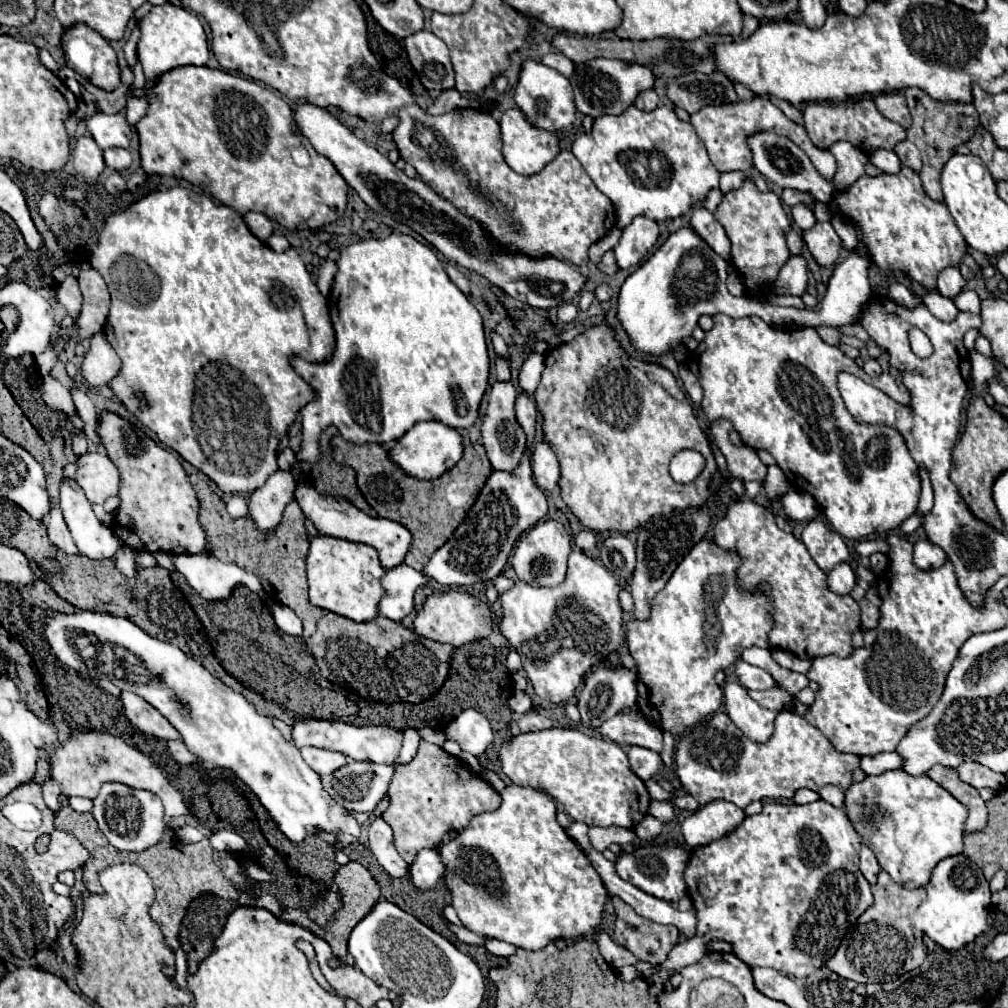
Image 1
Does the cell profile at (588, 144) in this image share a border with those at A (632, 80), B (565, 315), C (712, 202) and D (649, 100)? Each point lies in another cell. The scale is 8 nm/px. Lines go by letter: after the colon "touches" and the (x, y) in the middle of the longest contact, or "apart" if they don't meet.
A: touches (613, 114)
B: apart
C: touches (707, 193)
D: touches (644, 110)

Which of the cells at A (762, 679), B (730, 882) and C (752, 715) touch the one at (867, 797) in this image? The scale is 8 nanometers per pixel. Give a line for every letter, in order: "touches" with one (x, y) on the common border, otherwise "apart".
A: apart
B: touches (848, 819)
C: apart

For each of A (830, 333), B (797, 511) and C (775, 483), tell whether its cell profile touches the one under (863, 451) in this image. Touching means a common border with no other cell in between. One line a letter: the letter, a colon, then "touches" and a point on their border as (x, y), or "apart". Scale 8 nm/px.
A: touches (824, 340)
B: touches (811, 495)
C: touches (784, 474)

